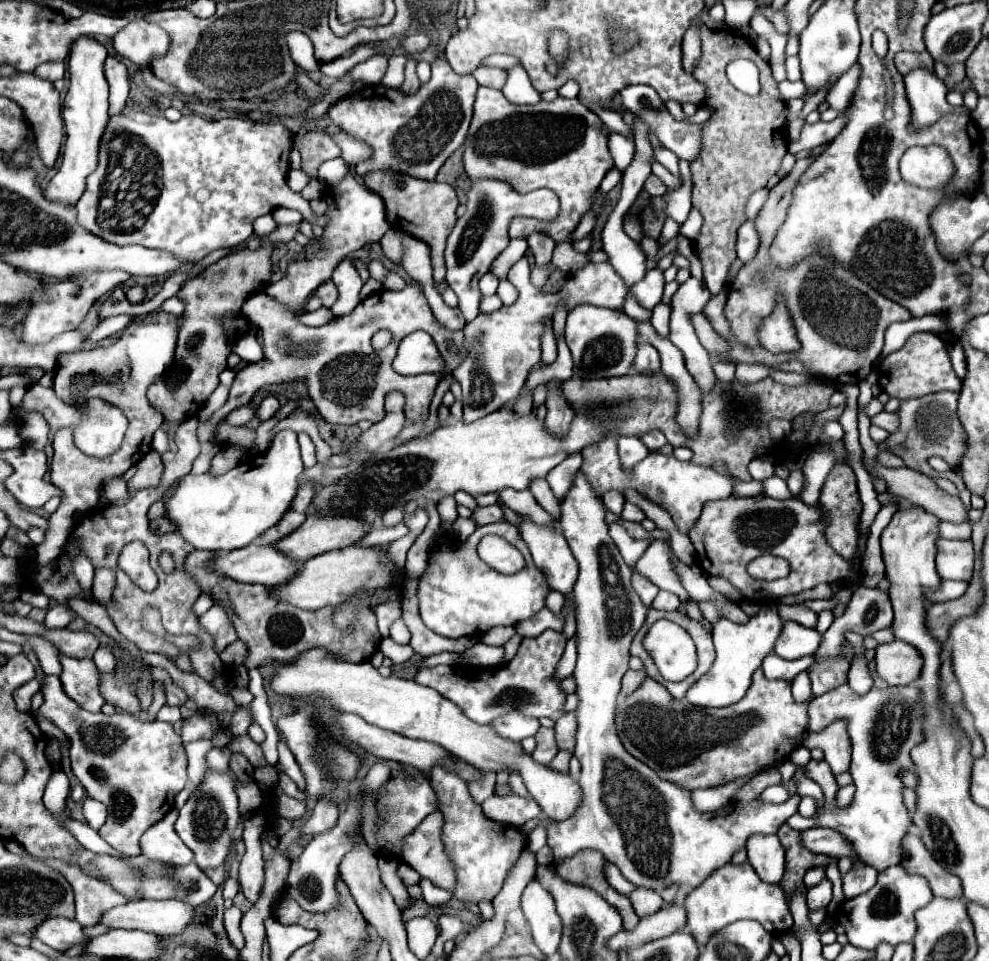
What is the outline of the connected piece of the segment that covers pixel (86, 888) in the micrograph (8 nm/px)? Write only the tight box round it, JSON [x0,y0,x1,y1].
[46,860,130,926]

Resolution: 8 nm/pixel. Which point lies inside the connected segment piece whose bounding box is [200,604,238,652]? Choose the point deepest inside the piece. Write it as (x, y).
(216, 621)

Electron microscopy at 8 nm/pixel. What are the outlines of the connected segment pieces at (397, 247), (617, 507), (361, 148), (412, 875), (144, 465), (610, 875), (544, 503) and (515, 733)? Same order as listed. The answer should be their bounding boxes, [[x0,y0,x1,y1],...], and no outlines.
[[380,230,402,262],[602,494,624,514],[332,130,372,168],[400,862,420,886],[128,450,164,490],[604,862,634,894],[530,480,560,522],[492,710,540,742]]

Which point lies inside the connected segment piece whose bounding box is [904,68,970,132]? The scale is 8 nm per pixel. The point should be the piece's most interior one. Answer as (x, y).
(926, 93)

